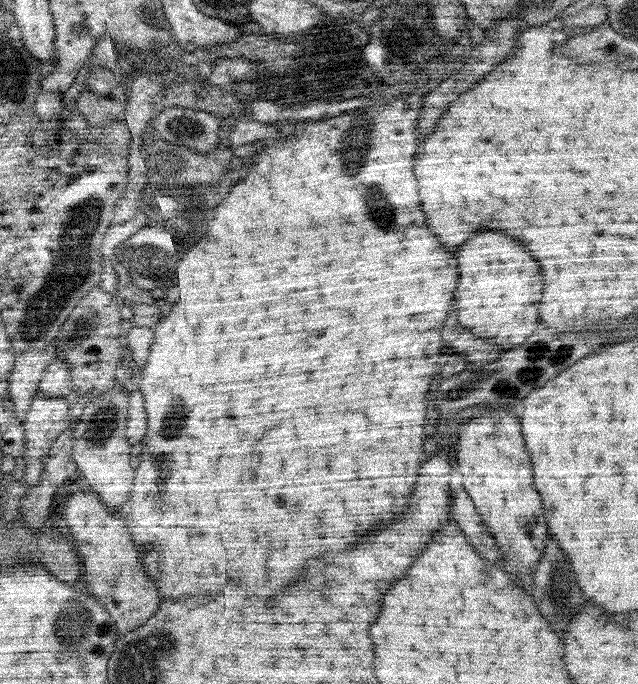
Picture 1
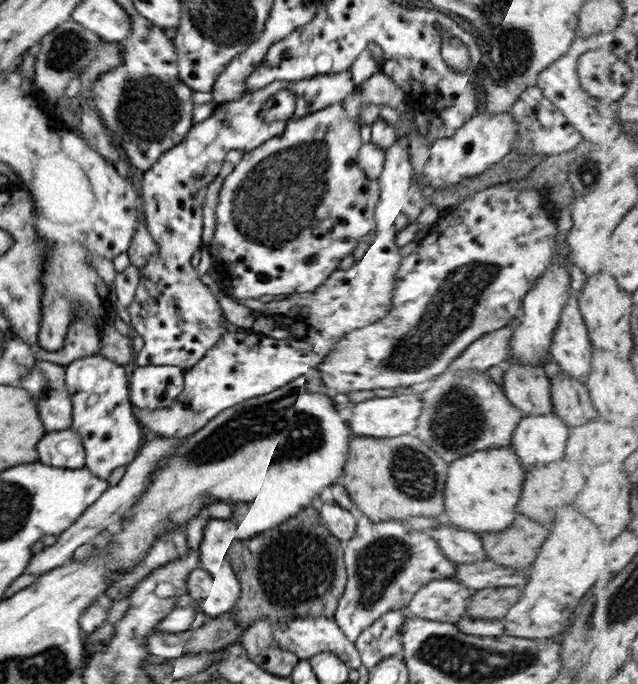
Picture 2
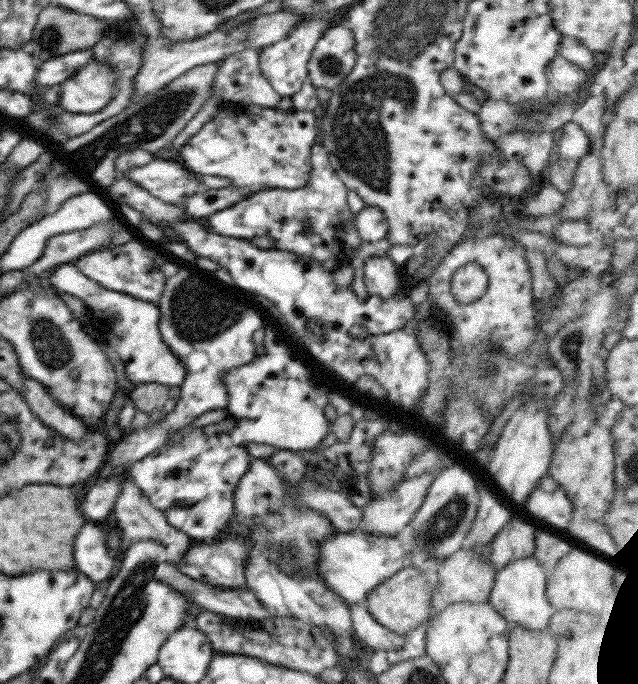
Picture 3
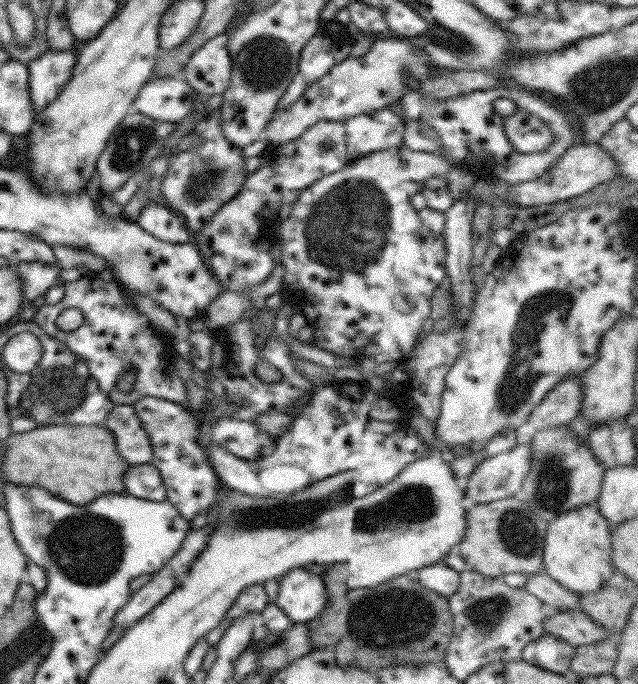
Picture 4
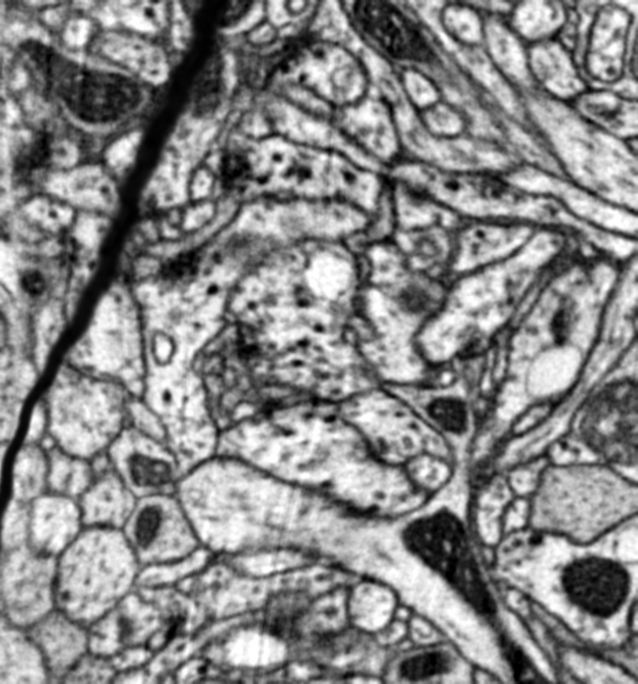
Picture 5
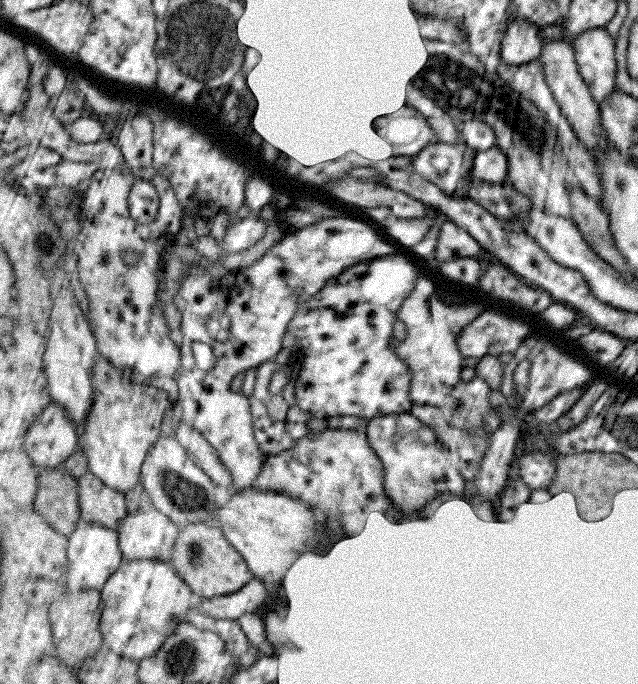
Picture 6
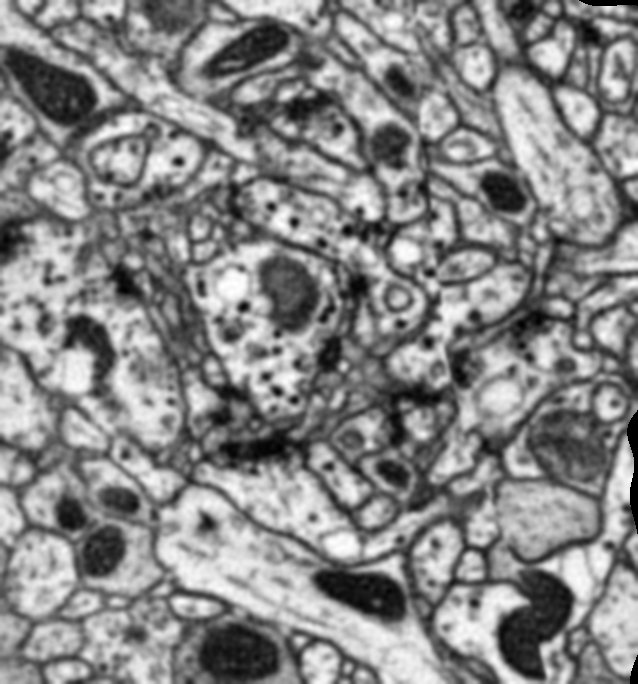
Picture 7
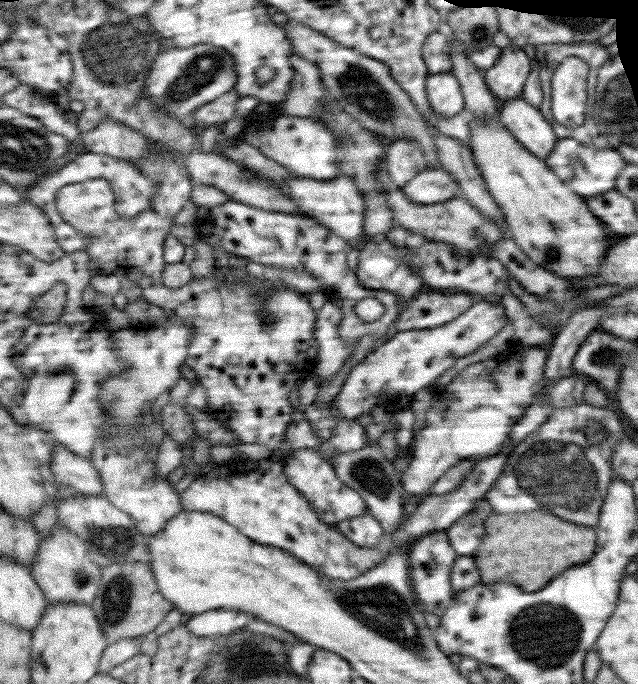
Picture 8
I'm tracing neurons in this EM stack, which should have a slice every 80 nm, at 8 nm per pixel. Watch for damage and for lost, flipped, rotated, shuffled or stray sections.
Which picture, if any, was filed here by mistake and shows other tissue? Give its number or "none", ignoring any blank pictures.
1

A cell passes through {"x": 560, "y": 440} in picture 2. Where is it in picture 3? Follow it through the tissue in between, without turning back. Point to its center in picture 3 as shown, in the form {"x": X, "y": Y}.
{"x": 518, "y": 589}

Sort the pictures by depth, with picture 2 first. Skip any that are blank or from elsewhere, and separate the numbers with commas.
2, 4, 7, 8, 5, 6, 3

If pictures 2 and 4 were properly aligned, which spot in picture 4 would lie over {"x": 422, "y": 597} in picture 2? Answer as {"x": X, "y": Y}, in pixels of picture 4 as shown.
{"x": 535, "y": 649}

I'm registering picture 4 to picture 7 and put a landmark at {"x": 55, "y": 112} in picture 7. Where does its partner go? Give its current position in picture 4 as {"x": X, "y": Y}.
{"x": 613, "y": 97}

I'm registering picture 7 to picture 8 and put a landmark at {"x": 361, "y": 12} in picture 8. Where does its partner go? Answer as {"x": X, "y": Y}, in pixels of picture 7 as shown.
{"x": 409, "y": 10}

